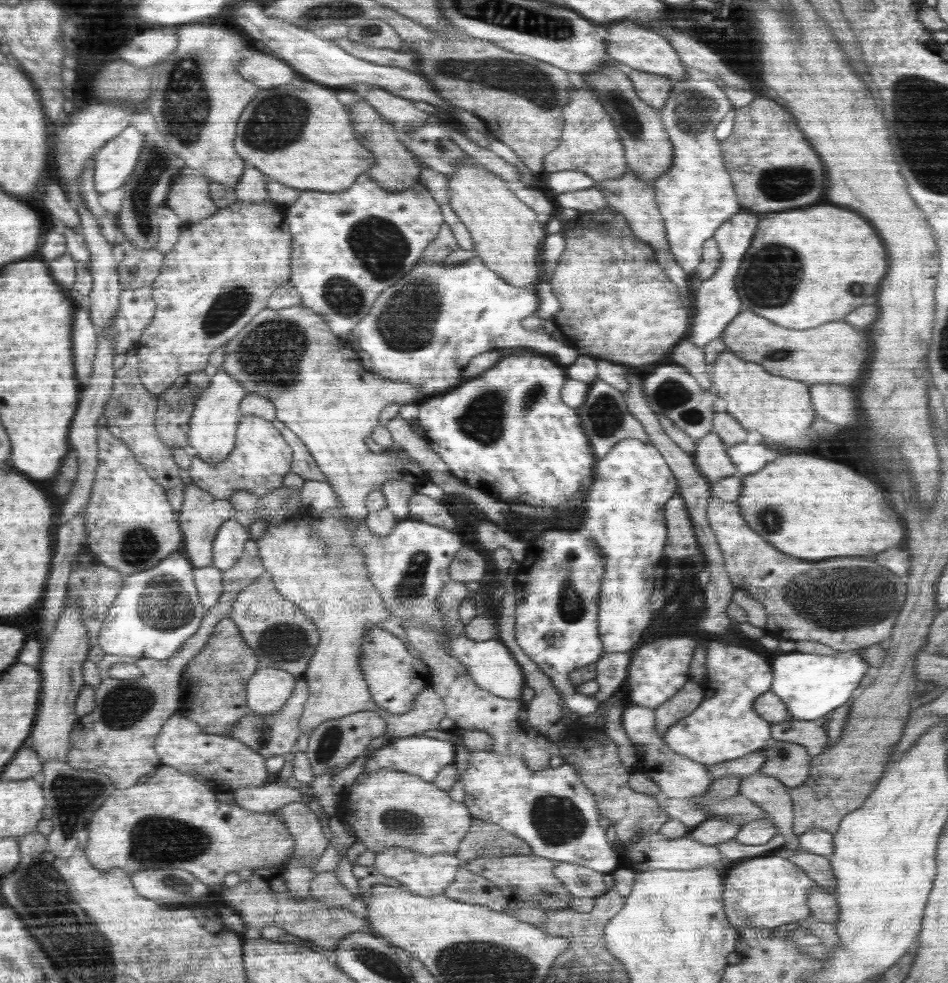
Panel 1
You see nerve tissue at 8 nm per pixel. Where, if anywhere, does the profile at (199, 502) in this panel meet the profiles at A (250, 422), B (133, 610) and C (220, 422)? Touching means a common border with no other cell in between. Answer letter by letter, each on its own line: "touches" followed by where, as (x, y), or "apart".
A: touches (209, 492)
B: touches (189, 560)
C: apart

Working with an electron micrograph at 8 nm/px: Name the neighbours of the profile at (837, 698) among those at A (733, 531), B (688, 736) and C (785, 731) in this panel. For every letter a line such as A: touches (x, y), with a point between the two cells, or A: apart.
A: touches (848, 650)
B: touches (772, 677)
C: touches (802, 719)

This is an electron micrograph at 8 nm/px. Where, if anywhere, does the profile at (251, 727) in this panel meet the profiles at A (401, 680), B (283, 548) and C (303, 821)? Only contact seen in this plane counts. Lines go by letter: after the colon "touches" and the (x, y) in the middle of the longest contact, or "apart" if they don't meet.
A: apart
B: touches (305, 704)
C: apart

